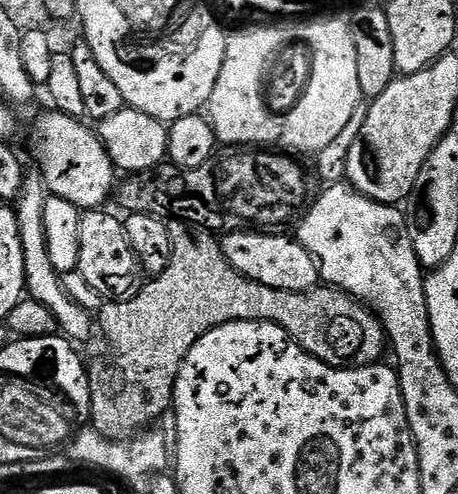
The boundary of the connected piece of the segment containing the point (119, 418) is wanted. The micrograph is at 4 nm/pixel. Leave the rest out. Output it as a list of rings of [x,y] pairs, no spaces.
[[[170,218],[168,220],[169,232],[171,233],[171,265],[163,269],[163,273],[152,276],[142,286],[141,290],[131,298],[124,301],[109,301],[104,304],[105,308],[99,315],[99,331],[105,334],[105,339],[109,342],[109,347],[115,354],[121,355],[114,361],[113,367],[109,363],[97,363],[88,368],[89,372],[89,410],[91,412],[91,427],[103,437],[108,439],[132,439],[134,435],[146,430],[150,425],[156,424],[173,406],[173,390],[177,384],[177,374],[191,349],[202,339],[212,327],[222,327],[228,323],[274,323],[279,325],[287,334],[294,339],[299,346],[309,355],[315,356],[319,361],[323,361],[332,367],[367,367],[378,362],[381,354],[387,351],[387,336],[384,327],[377,319],[376,315],[361,302],[360,299],[353,298],[346,291],[340,290],[332,285],[318,285],[309,291],[280,291],[271,289],[259,281],[251,281],[247,276],[241,275],[227,261],[227,257],[221,248],[221,239],[214,232],[208,231],[206,227],[198,227],[195,223],[187,223],[184,219]]]

